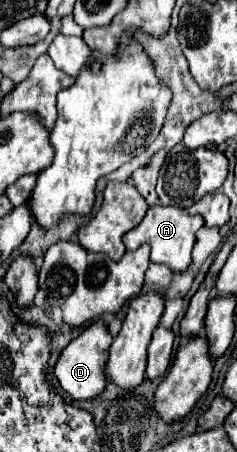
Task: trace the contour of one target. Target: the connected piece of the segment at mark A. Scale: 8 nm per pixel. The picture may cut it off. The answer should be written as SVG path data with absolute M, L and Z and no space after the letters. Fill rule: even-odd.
M156 204L156 206L150 206L144 220L132 228L130 232L124 234L124 244L128 250L136 250L140 244L148 242L152 246L152 254L150 254L150 260L152 262L160 262L160 264L168 264L170 270L174 272L180 272L180 270L186 270L190 266L190 252L194 248L194 242L196 242L196 232L202 228L202 218L196 214L196 216L190 216L186 214L182 208L176 208L176 206L162 206L162 204Z

